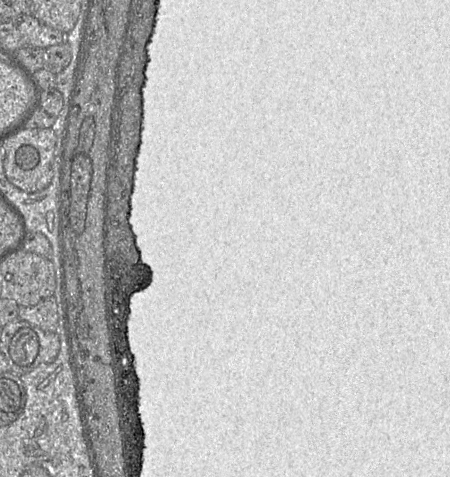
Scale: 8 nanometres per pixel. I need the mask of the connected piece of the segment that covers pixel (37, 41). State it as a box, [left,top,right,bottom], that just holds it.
[16,16,65,49]

